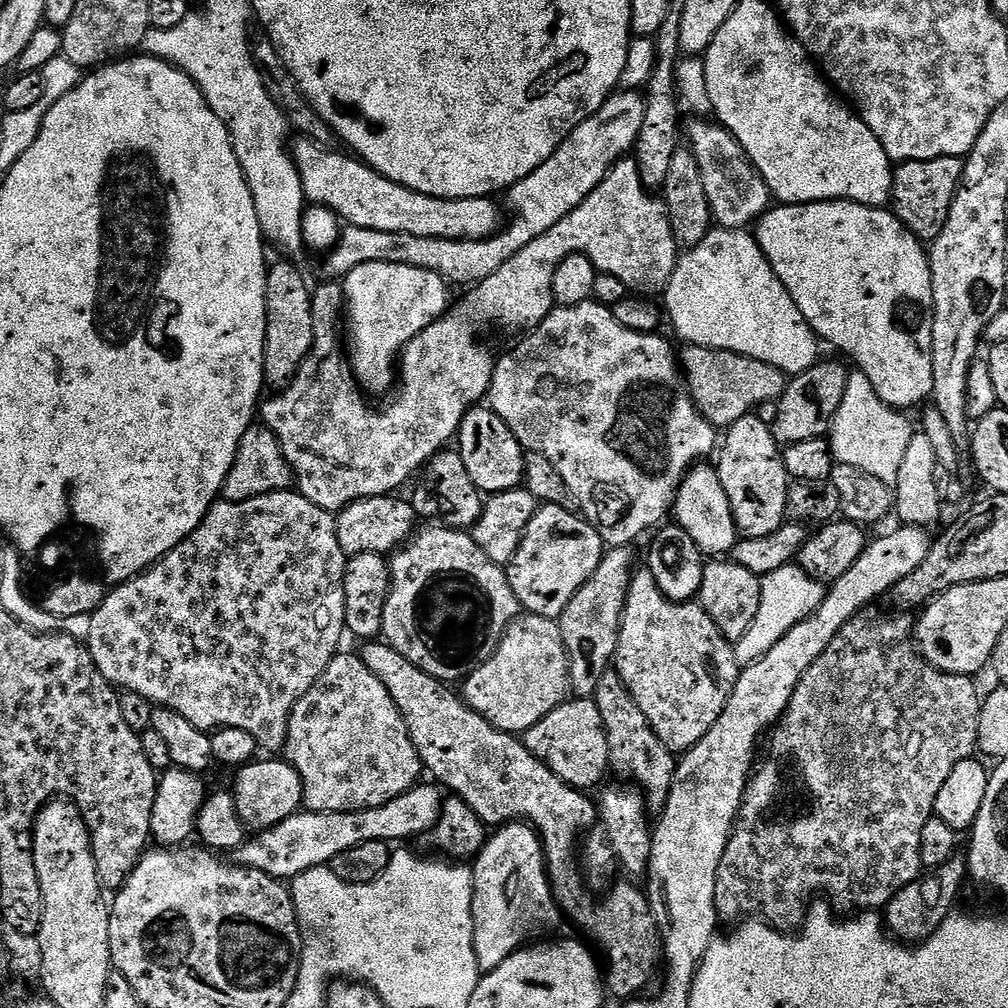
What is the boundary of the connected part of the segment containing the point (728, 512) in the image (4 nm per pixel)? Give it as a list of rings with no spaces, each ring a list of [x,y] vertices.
[[[701,462],[684,475],[684,481],[676,491],[674,517],[676,516],[675,523],[684,528],[690,538],[694,538],[701,552],[712,558],[720,558],[731,553],[738,539],[738,529],[732,507],[726,498],[726,490],[722,490],[720,473],[710,465],[711,463]]]

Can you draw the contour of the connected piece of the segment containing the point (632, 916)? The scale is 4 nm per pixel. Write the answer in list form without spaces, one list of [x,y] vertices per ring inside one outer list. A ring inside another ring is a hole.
[[[368,642],[363,647],[358,655],[394,698],[418,750],[421,765],[427,771],[429,768],[449,793],[468,803],[486,826],[527,822],[542,833],[552,895],[561,913],[567,919],[569,916],[582,931],[589,932],[591,943],[600,947],[599,955],[608,959],[612,969],[606,972],[607,991],[611,995],[613,992],[621,1002],[647,993],[656,971],[658,976],[662,968],[662,945],[658,922],[645,889],[616,884],[601,904],[595,904],[575,868],[576,839],[597,823],[597,805],[593,801],[591,804],[583,791],[572,788],[541,764],[515,735],[499,732],[457,693],[455,696],[448,689],[451,687],[402,658],[388,643]]]

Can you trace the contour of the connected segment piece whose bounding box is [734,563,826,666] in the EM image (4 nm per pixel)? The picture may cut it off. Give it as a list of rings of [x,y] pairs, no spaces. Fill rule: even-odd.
[[[795,563],[761,576],[758,615],[754,617],[750,630],[746,630],[746,634],[742,634],[742,638],[734,644],[737,662],[741,666],[747,666],[770,654],[770,650],[774,650],[774,646],[778,646],[778,642],[782,642],[782,638],[790,634],[794,626],[798,626],[798,622],[802,622],[807,616],[812,616],[814,610],[822,606],[825,595],[825,585],[808,576]]]

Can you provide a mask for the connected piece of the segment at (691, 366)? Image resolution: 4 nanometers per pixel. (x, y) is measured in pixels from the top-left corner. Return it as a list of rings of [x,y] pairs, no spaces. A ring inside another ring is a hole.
[[[697,344],[685,347],[678,356],[682,375],[688,386],[688,393],[696,403],[696,408],[712,423],[717,430],[727,430],[738,418],[753,415],[763,404],[771,400],[779,400],[785,388],[788,387],[789,377],[782,370],[770,366],[766,362],[758,362],[754,358],[739,356],[733,352],[723,352],[717,348],[703,348]]]

